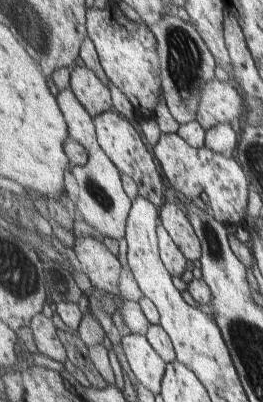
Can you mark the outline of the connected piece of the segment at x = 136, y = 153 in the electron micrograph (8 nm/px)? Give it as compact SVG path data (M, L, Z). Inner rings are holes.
M112 110L96 116L94 123L97 127L98 141L101 143L104 151L110 156L110 159L113 159L121 173L130 175L138 183L142 196L147 197L156 207L161 208L166 202L162 173L160 173L158 165L156 165L155 155L152 155L150 153L151 149L146 147L146 143L144 143L142 135L138 133L138 129L128 119L124 119L122 115L112 113Z

